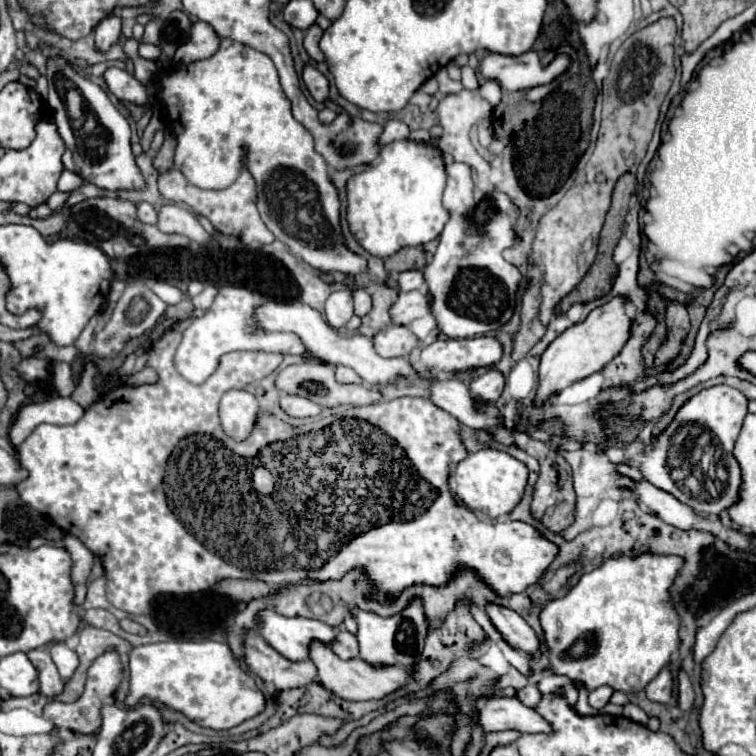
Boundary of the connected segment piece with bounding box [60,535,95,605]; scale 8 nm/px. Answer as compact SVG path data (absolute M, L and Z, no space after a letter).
M65 535L61 539L60 545L69 549L71 553L71 559L73 559L73 569L71 569L71 579L75 583L75 603L81 605L83 599L85 599L85 587L81 587L89 573L91 573L91 567L93 567L93 561L95 561L95 555L79 541L75 539L73 535Z

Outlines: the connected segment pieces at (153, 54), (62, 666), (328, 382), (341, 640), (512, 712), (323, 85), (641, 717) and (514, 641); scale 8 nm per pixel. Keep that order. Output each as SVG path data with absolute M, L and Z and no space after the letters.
M139 41L139 55L141 57L145 57L145 59L149 59L149 61L157 61L159 59L159 47L155 47L155 45L151 45L151 43L143 43L143 41Z
M61 641L59 643L53 643L51 649L49 649L49 653L51 653L51 657L53 657L53 661L55 661L57 669L59 669L59 675L67 681L73 675L73 671L77 669L77 665L79 665L77 653L73 649L69 649Z
M307 361L307 363L299 363L299 365L289 365L287 369L283 369L277 379L275 379L275 387L281 389L283 393L289 395L301 395L311 399L317 405L323 407L335 407L335 405L369 405L381 399L381 395L377 391L365 389L361 385L343 385L335 379L335 369L329 363L323 361Z
M343 627L335 629L337 635L333 639L333 651L341 657L341 659L353 659L359 655L359 645L357 645L357 637L353 633L349 633Z
M491 697L483 709L479 709L479 723L485 731L505 731L515 729L521 733L551 733L553 727L547 723L533 707L523 705L519 699L511 697Z
M305 65L305 71L303 71L303 81L309 89L309 93L313 95L315 101L325 101L327 95L329 95L329 81L323 73L319 73L315 67L311 65Z
M634 704L625 705L623 716L643 725L647 725L649 721L648 715L640 707Z
M487 603L485 611L491 623L495 625L495 629L511 647L527 653L529 657L541 657L541 651L539 651L541 641L521 615L517 615L509 607L501 607L495 603Z

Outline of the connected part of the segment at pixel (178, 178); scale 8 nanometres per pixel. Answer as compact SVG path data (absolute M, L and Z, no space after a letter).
M169 169L169 171L165 171L165 173L159 175L159 191L169 201L189 205L195 213L207 217L217 231L221 231L225 235L237 237L247 247L257 249L257 247L261 247L265 243L273 243L273 239L275 239L273 233L265 227L265 223L259 217L259 211L257 211L257 205L255 205L255 201L257 201L255 181L253 181L253 177L251 177L249 171L243 171L239 175L239 179L231 187L227 187L227 189L205 191L205 189L189 185L187 179L185 179L185 175L179 169Z

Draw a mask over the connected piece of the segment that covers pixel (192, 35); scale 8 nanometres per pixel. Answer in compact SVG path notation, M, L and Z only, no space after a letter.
M195 21L189 31L189 41L177 47L175 61L187 65L199 59L207 59L217 51L217 47L219 47L219 37L215 35L213 27L203 21Z

